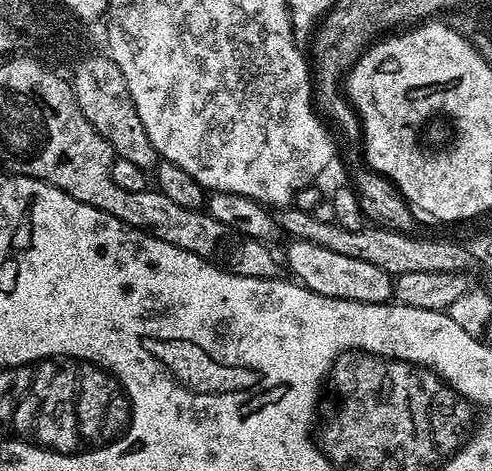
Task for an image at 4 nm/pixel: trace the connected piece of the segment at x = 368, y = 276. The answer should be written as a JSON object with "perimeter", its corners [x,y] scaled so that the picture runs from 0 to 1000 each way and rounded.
{"perimeter":[[[600,507],[585,514],[577,558],[589,565],[600,594],[634,622],[650,622],[659,631],[724,639],[726,643],[789,643],[801,624],[801,592],[760,563],[742,554],[728,554],[717,546],[679,537],[671,529],[654,527],[646,518],[622,510]]]}

